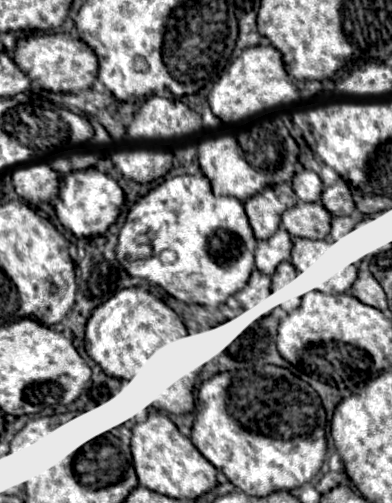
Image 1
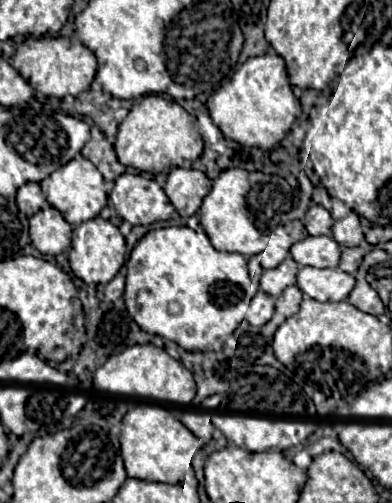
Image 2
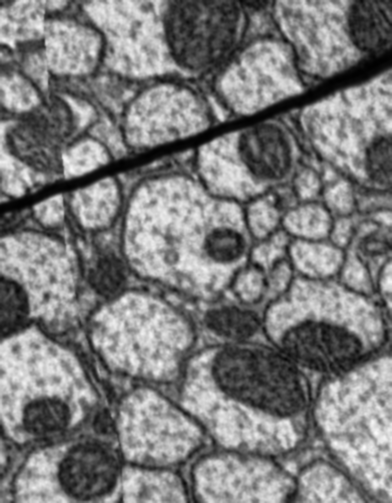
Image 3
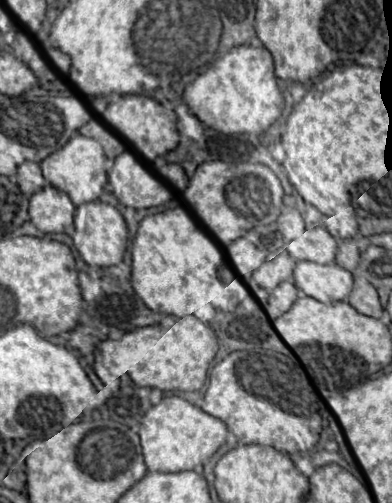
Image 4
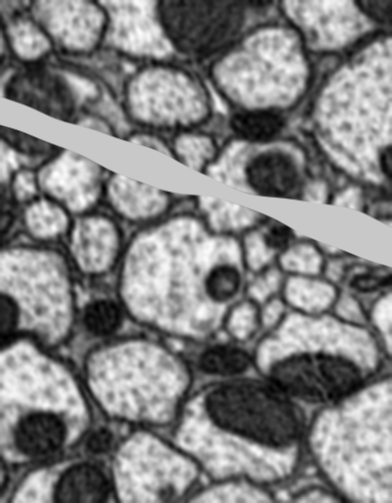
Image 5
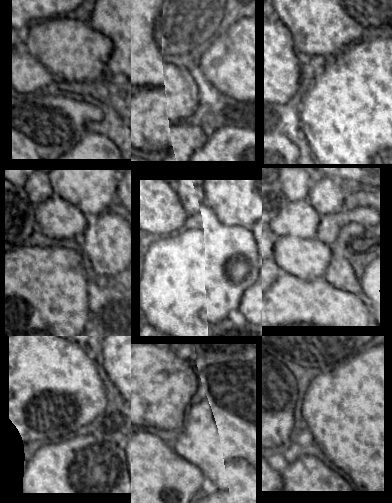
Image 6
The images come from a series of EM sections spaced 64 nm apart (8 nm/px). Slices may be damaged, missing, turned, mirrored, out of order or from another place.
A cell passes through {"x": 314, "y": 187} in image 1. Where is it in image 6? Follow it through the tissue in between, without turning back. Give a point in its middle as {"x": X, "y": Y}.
{"x": 295, "y": 181}

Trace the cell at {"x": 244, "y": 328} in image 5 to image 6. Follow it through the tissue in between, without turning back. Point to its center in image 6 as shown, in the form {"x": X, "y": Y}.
{"x": 257, "y": 304}

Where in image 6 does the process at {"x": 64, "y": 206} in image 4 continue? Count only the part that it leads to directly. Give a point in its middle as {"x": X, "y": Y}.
{"x": 60, "y": 220}

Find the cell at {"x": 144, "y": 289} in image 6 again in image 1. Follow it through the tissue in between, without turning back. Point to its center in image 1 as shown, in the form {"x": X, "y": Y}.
{"x": 177, "y": 236}

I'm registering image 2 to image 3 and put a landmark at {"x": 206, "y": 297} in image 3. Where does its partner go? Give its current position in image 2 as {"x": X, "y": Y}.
{"x": 208, "y": 346}

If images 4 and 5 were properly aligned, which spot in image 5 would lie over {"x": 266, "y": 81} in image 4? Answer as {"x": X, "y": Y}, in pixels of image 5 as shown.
{"x": 294, "y": 57}

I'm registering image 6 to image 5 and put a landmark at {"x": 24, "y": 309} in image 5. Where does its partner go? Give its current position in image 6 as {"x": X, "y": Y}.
{"x": 39, "y": 308}

